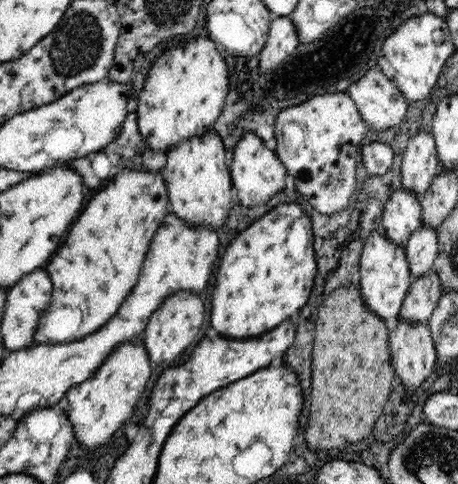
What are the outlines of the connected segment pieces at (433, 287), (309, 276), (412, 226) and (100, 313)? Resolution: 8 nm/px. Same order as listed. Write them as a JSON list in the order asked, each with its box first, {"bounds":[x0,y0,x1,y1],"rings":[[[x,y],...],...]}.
[{"bounds":[397,268,442,325],"rings":[[[432,268],[411,283],[398,312],[397,323],[428,325],[442,294],[440,279]]]},{"bounds":[210,201,316,340],"rings":[[[292,201],[276,206],[260,220],[254,221],[248,230],[243,230],[236,236],[226,248],[226,254],[220,256],[210,310],[210,324],[216,336],[238,340],[260,336],[270,332],[286,319],[298,316],[300,308],[308,302],[316,278],[316,260],[312,248],[312,224],[304,213],[304,206],[300,206],[300,202]]]},{"bounds":[381,191,422,247],"rings":[[[394,191],[385,202],[381,216],[381,231],[390,243],[404,247],[414,231],[422,227],[422,209],[412,191]]]},{"bounds":[36,169,168,345],"rings":[[[120,169],[112,181],[98,189],[78,222],[70,228],[66,244],[46,268],[54,292],[50,306],[38,321],[36,343],[54,345],[80,340],[116,316],[134,288],[152,236],[168,212],[162,173]]]}]

